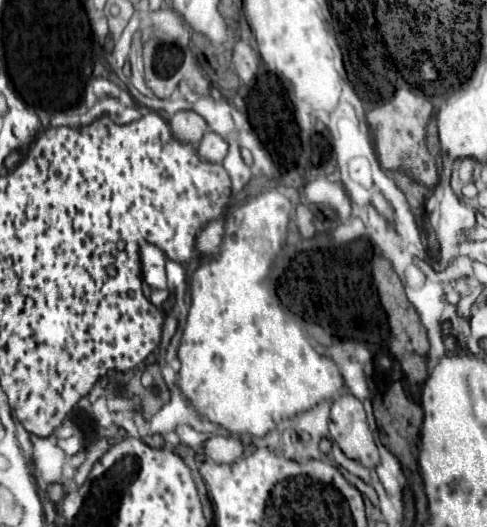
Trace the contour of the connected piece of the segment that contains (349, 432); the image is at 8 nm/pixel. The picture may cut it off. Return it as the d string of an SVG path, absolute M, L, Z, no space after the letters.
M342 394L334 400L330 412L330 436L348 458L370 468L370 452L378 452L378 446L374 432L368 426L364 406L356 396Z

